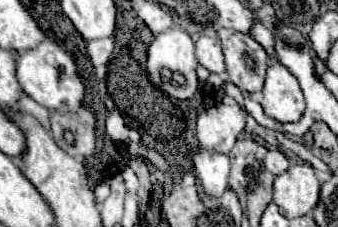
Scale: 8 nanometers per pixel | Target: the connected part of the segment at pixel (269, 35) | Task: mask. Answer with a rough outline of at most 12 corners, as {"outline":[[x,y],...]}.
{"outline":[[256,22],[253,38],[268,56],[278,61],[274,51],[274,35],[270,28]]}

